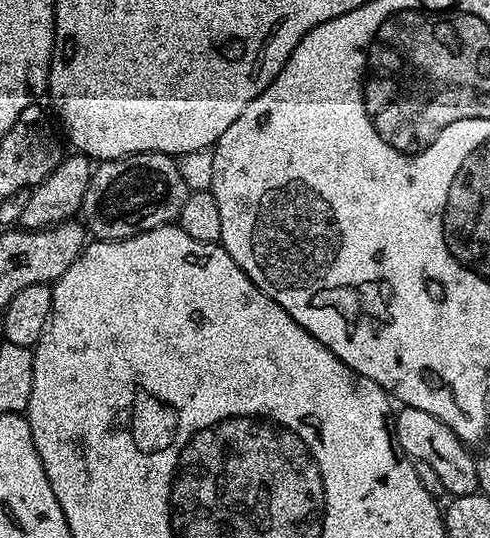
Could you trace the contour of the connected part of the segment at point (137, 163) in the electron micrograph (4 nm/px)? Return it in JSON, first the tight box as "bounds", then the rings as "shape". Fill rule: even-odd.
{"bounds":[81,154,188,242],"shape":[[[130,154],[124,158],[109,158],[92,169],[81,218],[98,241],[124,242],[126,238],[158,226],[172,225],[178,219],[188,193],[172,155]]]}

